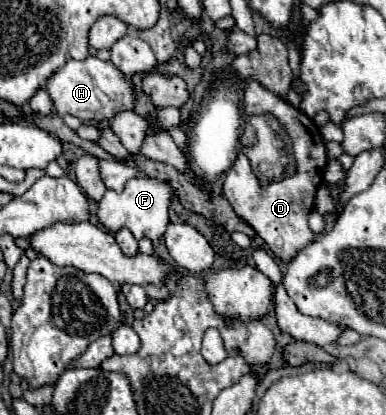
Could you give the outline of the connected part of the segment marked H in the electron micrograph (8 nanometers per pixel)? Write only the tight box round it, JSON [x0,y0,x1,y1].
[45,56,135,122]

